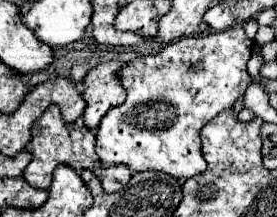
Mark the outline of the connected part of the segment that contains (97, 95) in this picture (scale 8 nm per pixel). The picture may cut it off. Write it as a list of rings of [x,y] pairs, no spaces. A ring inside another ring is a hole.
[[[106,61],[96,65],[84,77],[82,95],[86,99],[84,111],[84,125],[96,129],[100,119],[114,107],[122,105],[126,99],[126,89],[120,81],[120,71],[124,63],[120,61]]]

